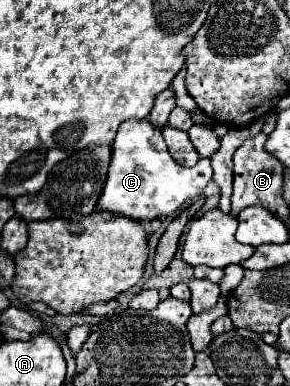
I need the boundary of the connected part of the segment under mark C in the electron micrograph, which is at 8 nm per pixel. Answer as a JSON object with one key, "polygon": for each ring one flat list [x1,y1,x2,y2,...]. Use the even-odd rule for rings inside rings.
{"polygon":[[127,120,119,126,113,142,113,158,107,174,105,190,99,198,99,210,129,216,137,222,155,220,159,214,171,214,187,208,193,198,201,196,213,176,209,160,197,162,193,168,179,166,161,136,161,128,149,120]]}

